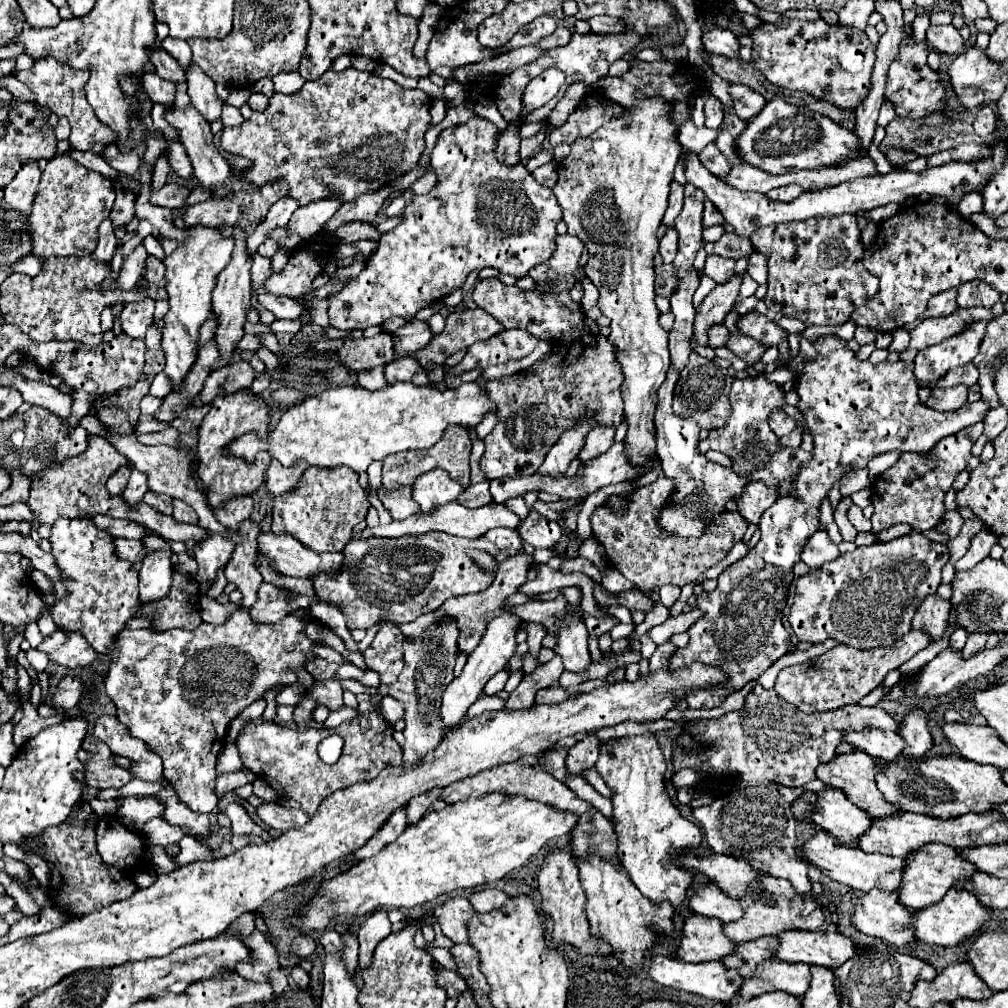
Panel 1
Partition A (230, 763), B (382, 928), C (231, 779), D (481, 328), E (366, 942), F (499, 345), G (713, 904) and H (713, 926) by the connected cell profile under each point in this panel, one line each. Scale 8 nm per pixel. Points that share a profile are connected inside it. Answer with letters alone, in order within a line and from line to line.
A
B E
C
D
F
G
H

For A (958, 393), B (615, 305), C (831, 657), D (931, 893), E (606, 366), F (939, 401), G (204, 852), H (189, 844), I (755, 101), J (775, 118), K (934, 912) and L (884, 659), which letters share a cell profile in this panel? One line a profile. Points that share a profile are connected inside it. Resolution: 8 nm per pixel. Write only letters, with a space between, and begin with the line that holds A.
A F
B
C L
D
E
G H
I
J
K

